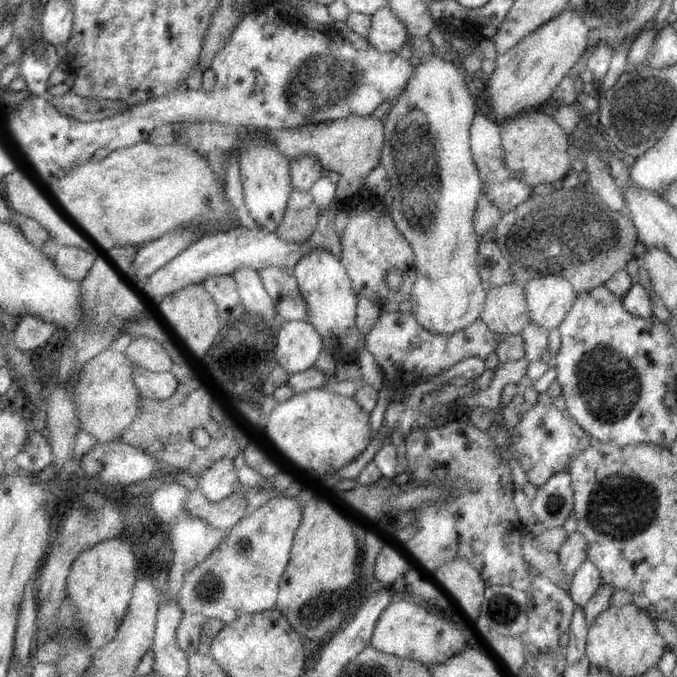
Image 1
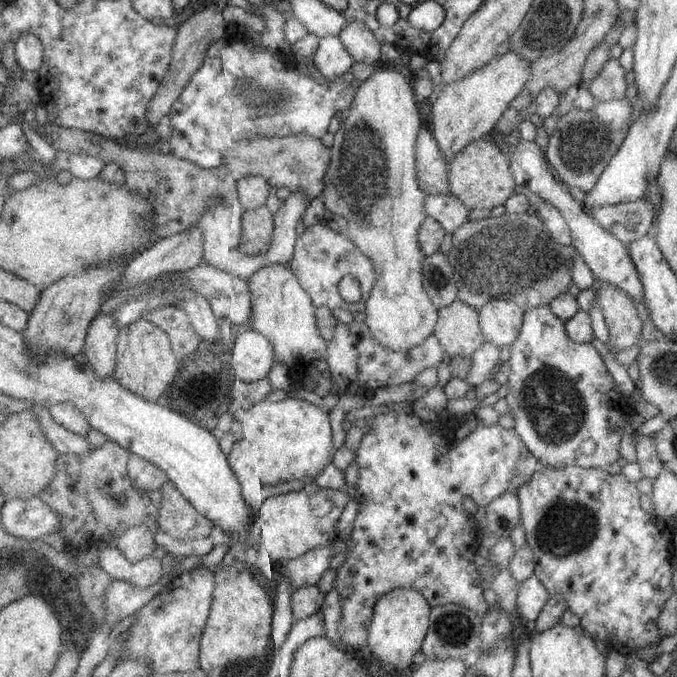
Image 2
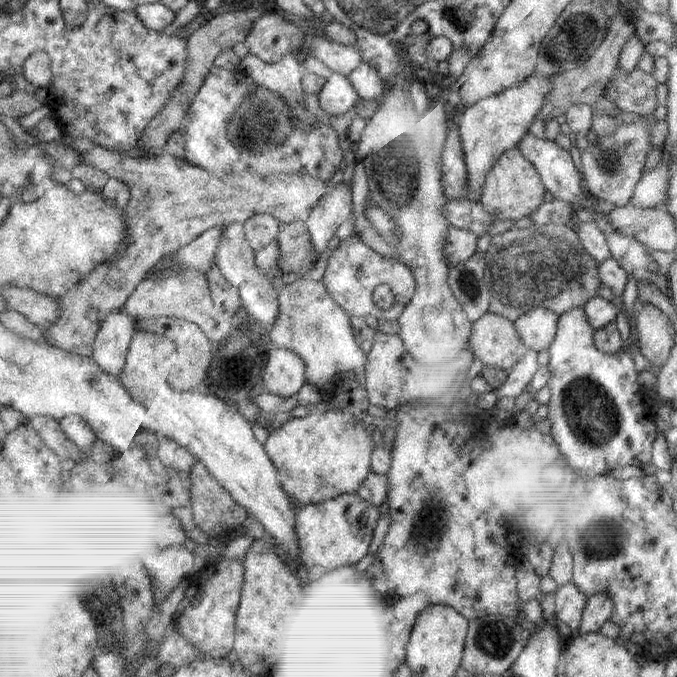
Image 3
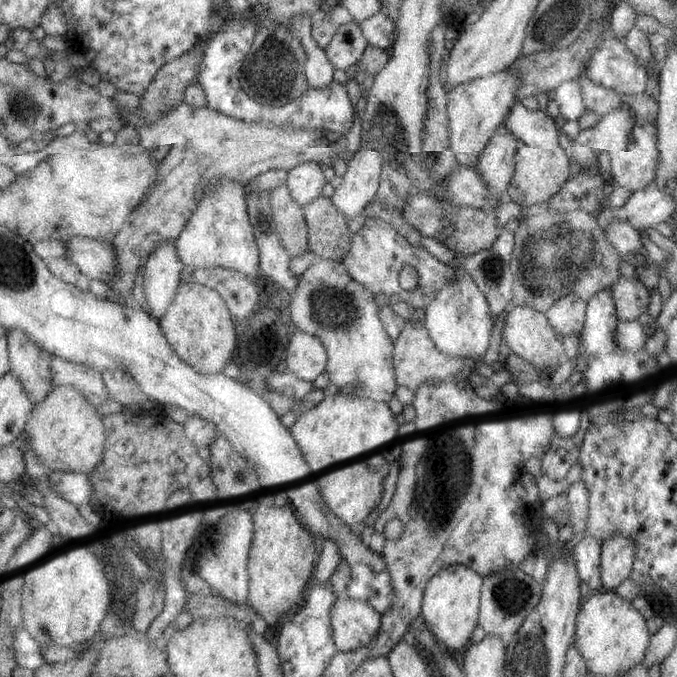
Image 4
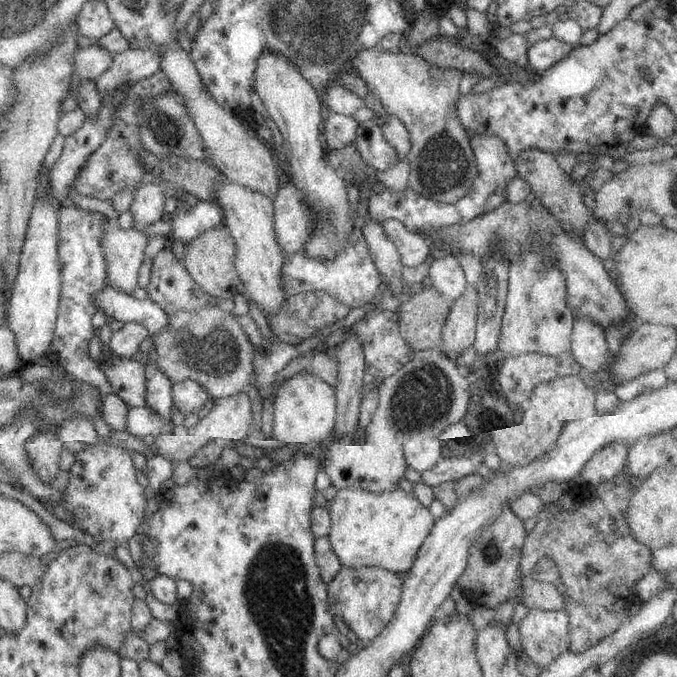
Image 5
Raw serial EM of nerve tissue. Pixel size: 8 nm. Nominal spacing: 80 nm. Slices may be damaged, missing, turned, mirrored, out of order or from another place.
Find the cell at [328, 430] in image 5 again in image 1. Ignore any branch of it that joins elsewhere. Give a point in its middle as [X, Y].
[434, 188]

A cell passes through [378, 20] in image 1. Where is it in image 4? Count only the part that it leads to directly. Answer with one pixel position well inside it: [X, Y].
[347, 46]

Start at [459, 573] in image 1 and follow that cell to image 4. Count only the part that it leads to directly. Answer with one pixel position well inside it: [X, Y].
[451, 599]

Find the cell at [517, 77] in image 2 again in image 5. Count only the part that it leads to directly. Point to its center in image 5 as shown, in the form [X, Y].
[249, 216]

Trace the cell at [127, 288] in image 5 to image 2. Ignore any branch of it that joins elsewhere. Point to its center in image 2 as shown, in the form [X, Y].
[584, 141]

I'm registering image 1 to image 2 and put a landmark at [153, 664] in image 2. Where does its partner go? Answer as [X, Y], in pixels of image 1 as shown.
[232, 608]

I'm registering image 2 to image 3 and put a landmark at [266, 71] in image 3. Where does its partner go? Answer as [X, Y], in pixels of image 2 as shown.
[257, 36]

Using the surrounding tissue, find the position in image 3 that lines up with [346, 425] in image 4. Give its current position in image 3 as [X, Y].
[324, 445]

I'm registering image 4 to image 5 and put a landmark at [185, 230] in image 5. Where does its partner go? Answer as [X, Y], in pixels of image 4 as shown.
[535, 134]

